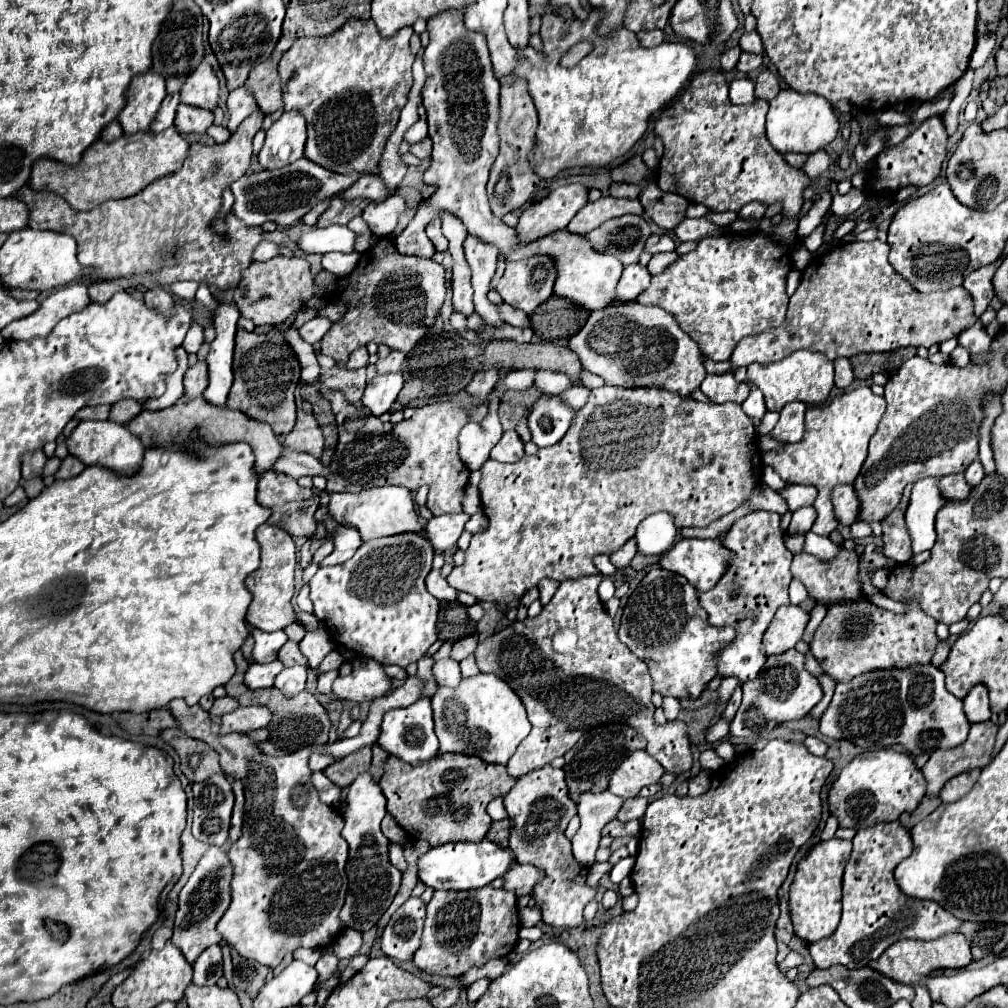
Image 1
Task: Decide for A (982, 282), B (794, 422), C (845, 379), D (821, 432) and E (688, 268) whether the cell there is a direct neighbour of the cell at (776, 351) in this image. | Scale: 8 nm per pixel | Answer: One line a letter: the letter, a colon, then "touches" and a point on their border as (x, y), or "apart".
A: touches (972, 300)
B: apart
C: touches (841, 357)
D: apart
E: touches (762, 331)

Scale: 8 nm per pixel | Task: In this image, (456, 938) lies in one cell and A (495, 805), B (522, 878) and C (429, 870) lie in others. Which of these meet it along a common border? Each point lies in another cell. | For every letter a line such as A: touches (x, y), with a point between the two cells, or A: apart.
A: apart
B: touches (511, 890)
C: touches (462, 890)

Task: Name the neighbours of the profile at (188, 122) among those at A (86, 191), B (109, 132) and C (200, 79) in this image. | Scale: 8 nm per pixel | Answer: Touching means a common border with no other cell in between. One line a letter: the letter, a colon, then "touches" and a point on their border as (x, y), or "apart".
A: touches (178, 131)
B: apart
C: touches (196, 106)

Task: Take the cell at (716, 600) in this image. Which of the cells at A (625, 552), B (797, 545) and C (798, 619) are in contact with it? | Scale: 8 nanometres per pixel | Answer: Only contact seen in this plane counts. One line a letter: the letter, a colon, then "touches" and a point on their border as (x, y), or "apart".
A: apart
B: touches (786, 545)
C: touches (768, 626)

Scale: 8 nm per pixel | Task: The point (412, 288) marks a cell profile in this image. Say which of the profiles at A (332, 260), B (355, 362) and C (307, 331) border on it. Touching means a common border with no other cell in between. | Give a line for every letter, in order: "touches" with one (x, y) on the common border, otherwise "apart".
A: touches (353, 269)
B: touches (352, 352)
C: touches (327, 331)

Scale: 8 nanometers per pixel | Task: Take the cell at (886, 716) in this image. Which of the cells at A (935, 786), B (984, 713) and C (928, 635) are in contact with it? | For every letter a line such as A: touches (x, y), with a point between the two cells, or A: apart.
A: touches (956, 746)
B: touches (963, 713)
C: touches (884, 668)

